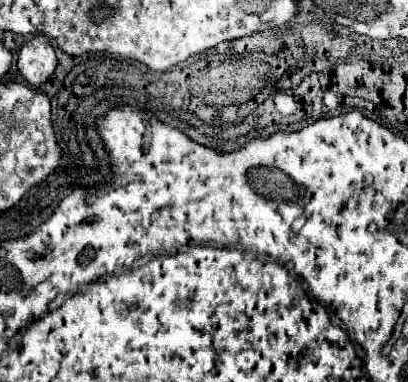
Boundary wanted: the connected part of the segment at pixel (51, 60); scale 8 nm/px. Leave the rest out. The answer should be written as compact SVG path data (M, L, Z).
M45 35L31 39L18 55L17 68L31 87L41 87L55 71L57 57Z

